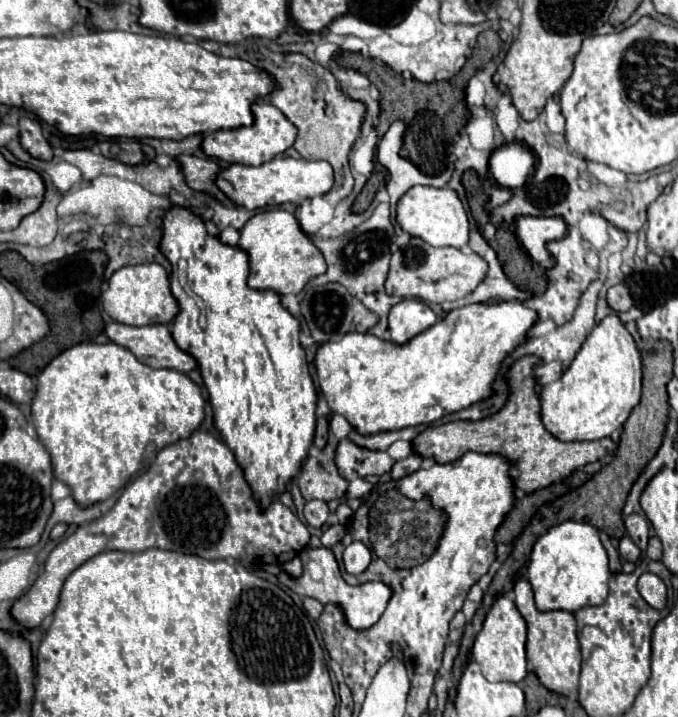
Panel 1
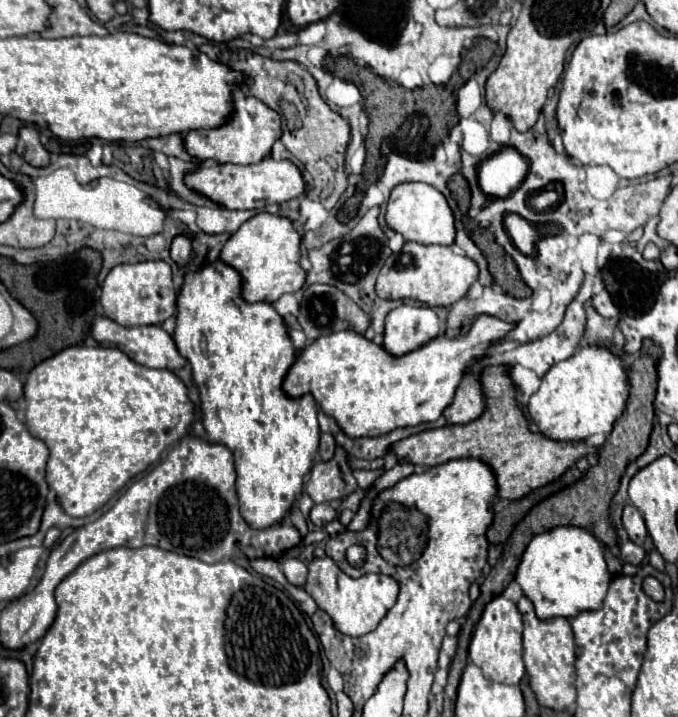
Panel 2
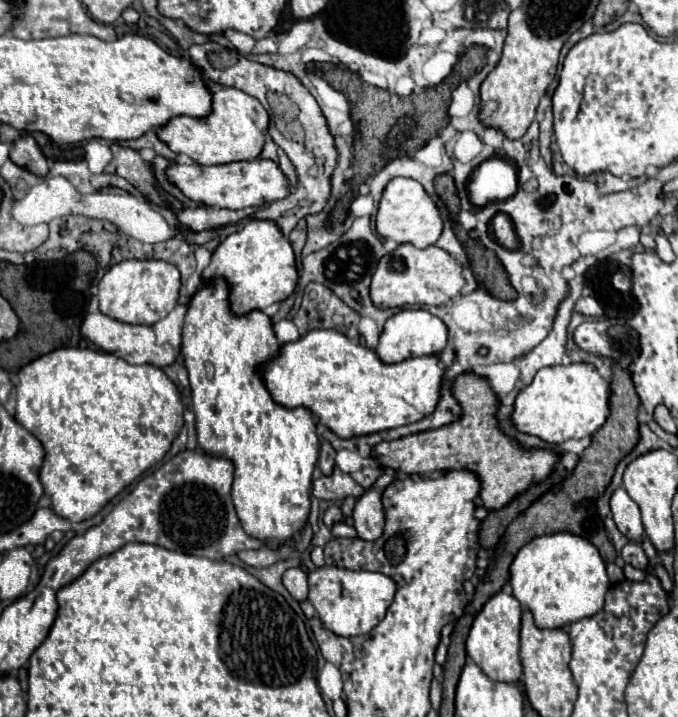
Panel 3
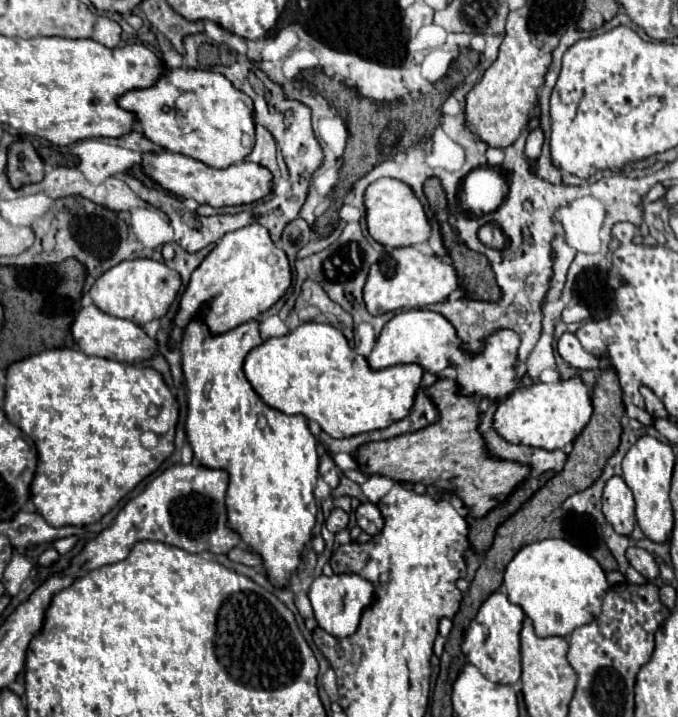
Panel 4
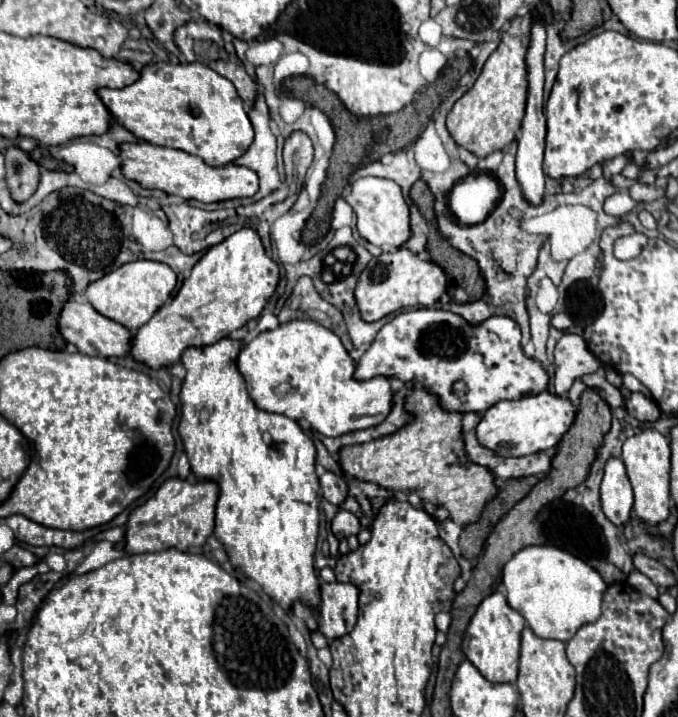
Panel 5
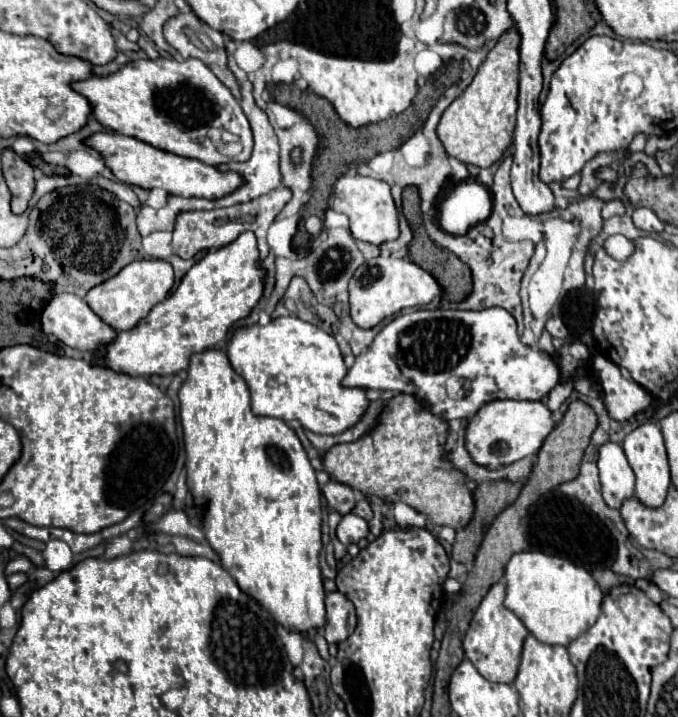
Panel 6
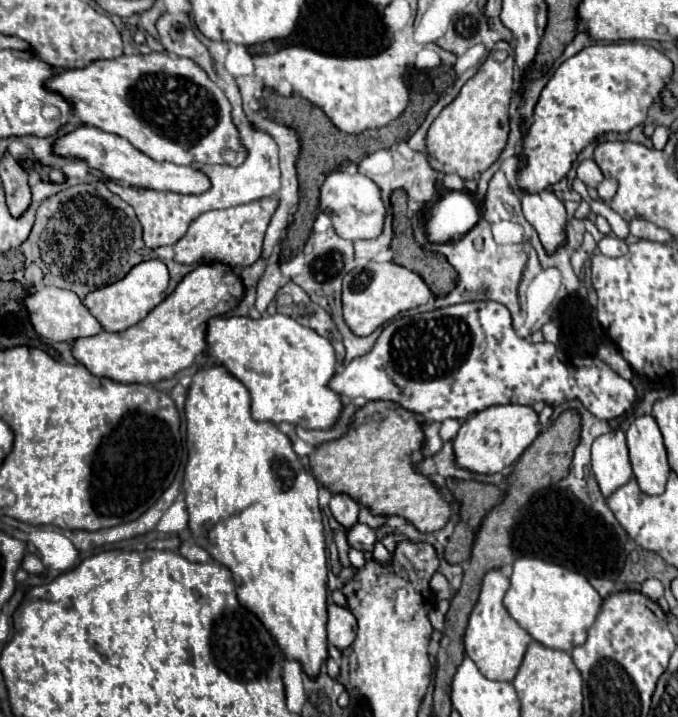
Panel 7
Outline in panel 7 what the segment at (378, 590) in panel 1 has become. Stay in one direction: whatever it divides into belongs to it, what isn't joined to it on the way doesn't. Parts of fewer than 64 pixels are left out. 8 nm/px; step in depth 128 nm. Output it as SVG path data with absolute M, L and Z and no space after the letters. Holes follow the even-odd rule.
M328 604L328 642L338 650L348 648L356 638L356 618L344 606Z

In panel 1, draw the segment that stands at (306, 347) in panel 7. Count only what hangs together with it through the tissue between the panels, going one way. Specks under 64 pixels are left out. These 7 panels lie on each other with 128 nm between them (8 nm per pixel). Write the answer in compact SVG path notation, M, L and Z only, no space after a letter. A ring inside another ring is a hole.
M490 300L450 310L440 322L420 332L406 344L386 342L370 332L346 334L340 342L324 342L314 358L318 386L332 412L342 414L360 434L402 430L418 424L432 424L446 414L458 412L486 400L494 392L500 364L518 346L526 344L528 332L538 322L538 312L522 300Z

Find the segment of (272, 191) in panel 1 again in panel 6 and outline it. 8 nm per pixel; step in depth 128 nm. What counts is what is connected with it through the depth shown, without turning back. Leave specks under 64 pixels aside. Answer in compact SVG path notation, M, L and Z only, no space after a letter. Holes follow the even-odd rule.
M98 132L86 140L86 144L102 154L106 160L106 166L114 172L118 180L124 184L134 184L146 190L152 188L162 188L174 196L184 196L184 198L206 198L206 200L218 200L220 196L232 194L240 184L244 184L244 178L238 172L220 172L214 166L202 164L200 160L194 158L184 158L160 148L154 148L142 140L128 138L122 134L106 134Z

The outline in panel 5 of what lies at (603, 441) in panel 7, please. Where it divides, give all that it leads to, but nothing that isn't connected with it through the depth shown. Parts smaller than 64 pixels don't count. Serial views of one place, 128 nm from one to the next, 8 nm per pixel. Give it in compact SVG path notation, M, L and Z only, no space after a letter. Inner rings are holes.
M620 458L608 460L602 488L600 488L600 498L602 498L602 512L612 524L624 526L630 520L634 496L632 496L632 486Z

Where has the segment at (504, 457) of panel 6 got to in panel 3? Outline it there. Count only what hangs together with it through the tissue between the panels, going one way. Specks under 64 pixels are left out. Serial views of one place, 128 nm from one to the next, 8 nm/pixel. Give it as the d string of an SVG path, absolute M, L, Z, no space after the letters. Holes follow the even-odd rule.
M570 362L542 368L530 386L526 386L514 404L512 420L518 430L538 436L548 444L562 444L570 438L592 436L608 420L608 380L602 378L590 362Z

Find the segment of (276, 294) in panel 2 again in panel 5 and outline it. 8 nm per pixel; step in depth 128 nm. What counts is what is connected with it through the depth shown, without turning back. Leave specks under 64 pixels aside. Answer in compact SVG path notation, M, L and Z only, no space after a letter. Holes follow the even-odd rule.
M242 228L228 236L224 242L212 246L192 268L192 274L184 280L182 288L178 294L172 298L170 304L162 306L148 324L138 328L134 332L134 342L132 342L132 356L138 362L148 364L150 368L168 368L180 362L180 354L188 346L206 346L214 344L222 338L226 338L230 332L242 328L246 322L254 320L260 316L262 308L266 302L272 298L280 282L280 268L278 264L266 254L262 240L256 230L252 228Z

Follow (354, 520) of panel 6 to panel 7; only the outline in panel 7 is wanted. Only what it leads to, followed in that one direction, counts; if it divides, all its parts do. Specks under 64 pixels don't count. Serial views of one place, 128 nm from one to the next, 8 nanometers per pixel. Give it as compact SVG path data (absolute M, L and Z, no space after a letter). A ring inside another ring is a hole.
M356 522L352 528L348 528L346 538L348 538L348 544L352 548L362 550L362 552L368 552L368 550L372 552L374 542L376 542L374 530L370 526L366 526L366 524L360 524L360 522Z

